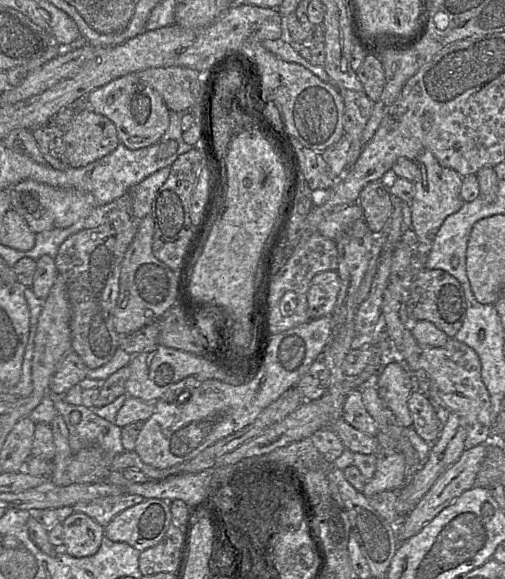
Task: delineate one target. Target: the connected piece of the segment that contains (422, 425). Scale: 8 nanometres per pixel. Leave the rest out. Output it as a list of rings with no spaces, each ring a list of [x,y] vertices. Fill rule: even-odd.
[[[413,390],[408,399],[412,427],[427,443],[434,443],[442,430],[442,421],[428,398]]]

